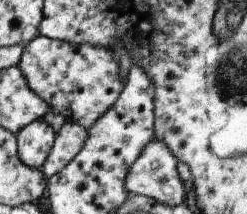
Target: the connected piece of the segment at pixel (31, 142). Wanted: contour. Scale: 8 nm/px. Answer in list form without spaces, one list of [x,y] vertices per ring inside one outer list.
[[[35,120],[16,134],[19,160],[29,168],[40,169],[53,146],[56,132],[43,120]]]

